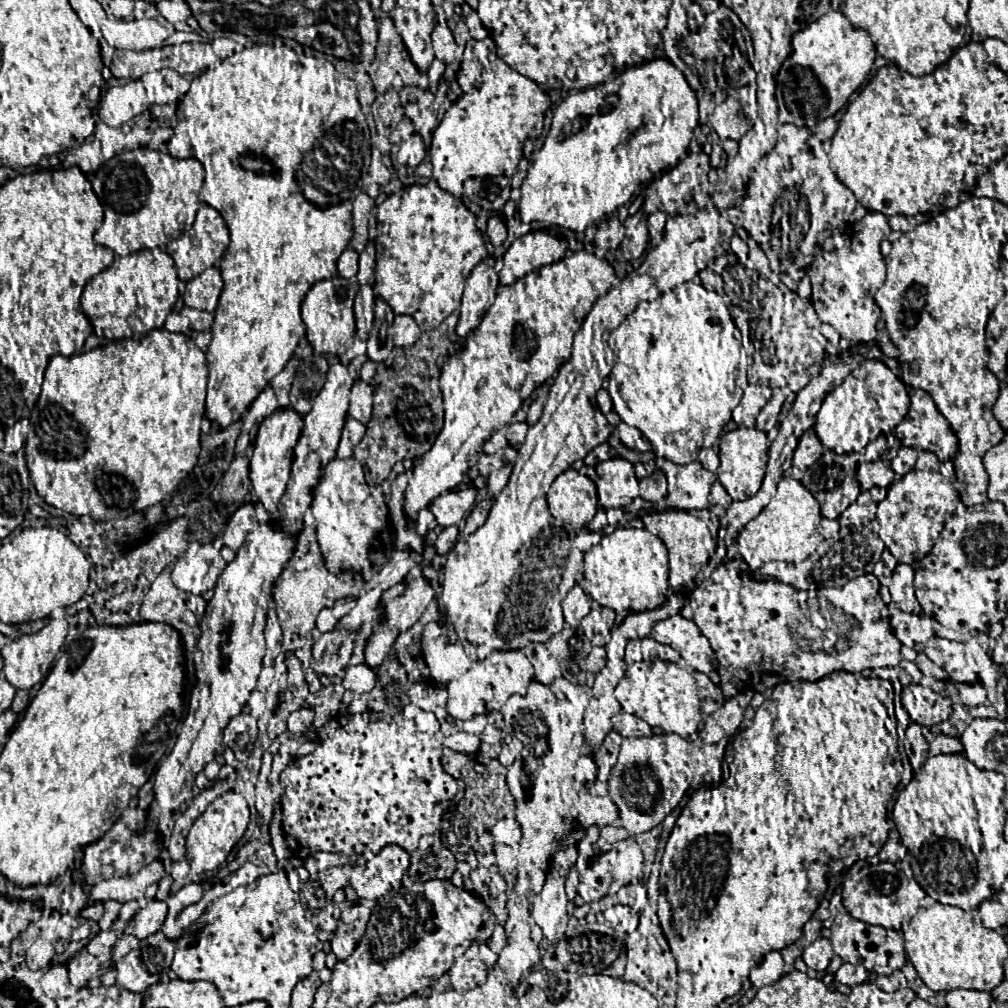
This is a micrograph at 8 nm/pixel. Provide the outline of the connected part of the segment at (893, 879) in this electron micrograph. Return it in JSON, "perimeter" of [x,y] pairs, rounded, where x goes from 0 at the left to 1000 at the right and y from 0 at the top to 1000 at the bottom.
{"perimeter":[[[877,854],[861,858],[855,864],[847,866],[843,872],[837,874],[835,882],[835,898],[841,904],[841,908],[861,918],[871,918],[877,922],[893,922],[913,904],[915,892],[917,884],[911,880],[907,870],[899,868],[891,858]]]}

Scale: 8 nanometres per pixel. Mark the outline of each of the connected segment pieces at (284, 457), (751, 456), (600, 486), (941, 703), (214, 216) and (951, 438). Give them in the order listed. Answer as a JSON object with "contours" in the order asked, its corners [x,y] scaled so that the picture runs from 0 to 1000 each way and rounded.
{"contours":[[[[290,406],[272,408],[256,424],[256,434],[250,445],[250,453],[248,453],[248,479],[250,479],[252,491],[258,503],[262,503],[266,509],[274,505],[274,497],[282,489],[286,469],[288,469],[288,459],[290,459],[290,447],[292,447],[298,428],[300,428],[300,414],[292,410]]],[[[730,424],[714,434],[714,465],[710,475],[720,483],[724,495],[742,495],[746,493],[758,475],[760,469],[760,455],[762,455],[762,436],[760,430],[742,424]]],[[[601,455],[591,463],[591,491],[599,505],[619,504],[633,493],[635,483],[629,473],[629,463],[619,455]]],[[[909,678],[895,684],[893,695],[903,713],[915,721],[925,721],[938,715],[944,705],[935,689]]],[[[200,203],[194,211],[192,221],[187,227],[183,227],[183,231],[175,239],[169,239],[165,249],[167,249],[167,253],[171,253],[171,257],[175,261],[179,279],[188,279],[194,273],[202,271],[206,265],[212,265],[220,257],[224,245],[226,245],[226,227],[222,223],[218,211],[206,203]]],[[[913,386],[903,390],[903,406],[901,412],[889,422],[889,432],[897,443],[925,447],[933,457],[944,453],[950,443],[950,434],[942,422],[931,414],[923,392]]]]}

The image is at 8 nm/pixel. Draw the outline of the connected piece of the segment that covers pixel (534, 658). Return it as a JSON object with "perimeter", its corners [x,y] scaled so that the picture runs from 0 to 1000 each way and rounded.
{"perimeter":[[[524,638],[520,644],[520,650],[530,662],[530,674],[534,678],[546,678],[548,674],[556,672],[556,660],[554,656],[544,648],[542,640],[538,638]]]}

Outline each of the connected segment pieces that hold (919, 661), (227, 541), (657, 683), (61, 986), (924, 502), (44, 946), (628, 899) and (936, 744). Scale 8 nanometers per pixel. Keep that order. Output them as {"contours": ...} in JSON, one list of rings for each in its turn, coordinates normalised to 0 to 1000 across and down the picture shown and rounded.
{"contours":[[[[915,648],[909,650],[909,656],[907,658],[909,658],[909,662],[913,664],[915,670],[921,670],[921,672],[927,672],[927,674],[933,674],[933,676],[938,674],[938,668],[933,662],[929,662],[923,654],[919,654]]],[[[240,501],[228,515],[222,531],[220,531],[220,539],[224,543],[228,543],[230,547],[234,547],[240,537],[242,537],[242,531],[246,529],[248,525],[248,519],[250,519],[250,513],[252,513],[252,505],[248,501]]],[[[649,656],[649,658],[627,658],[621,670],[615,674],[609,686],[619,707],[639,713],[645,721],[653,721],[675,731],[683,731],[694,717],[694,693],[688,672],[675,658]]],[[[52,957],[44,961],[42,983],[52,991],[62,991],[71,987],[71,977],[67,975],[67,963],[63,957]]],[[[905,465],[895,475],[881,483],[879,493],[869,503],[869,517],[873,519],[871,533],[877,537],[879,545],[889,557],[907,559],[911,553],[919,551],[935,527],[937,517],[946,509],[950,491],[940,475],[931,467],[911,467]]],[[[36,932],[24,945],[24,953],[30,961],[42,961],[46,959],[54,949],[54,941],[48,934],[40,934]]],[[[631,876],[631,878],[623,878],[623,880],[617,880],[611,888],[611,896],[615,898],[621,898],[621,900],[627,900],[629,904],[635,904],[641,896],[641,882],[637,876]]],[[[929,729],[927,735],[923,737],[923,749],[933,749],[933,747],[952,747],[952,735],[946,731],[938,731],[938,729]]]]}

